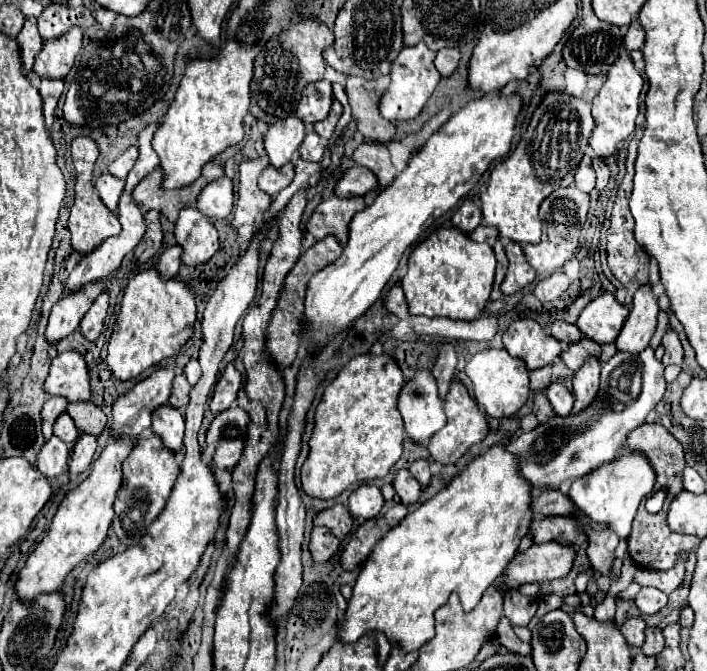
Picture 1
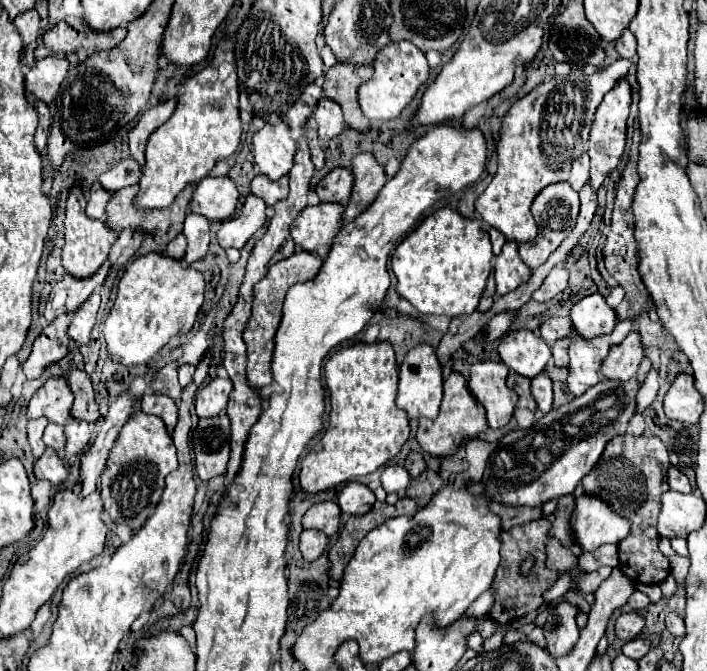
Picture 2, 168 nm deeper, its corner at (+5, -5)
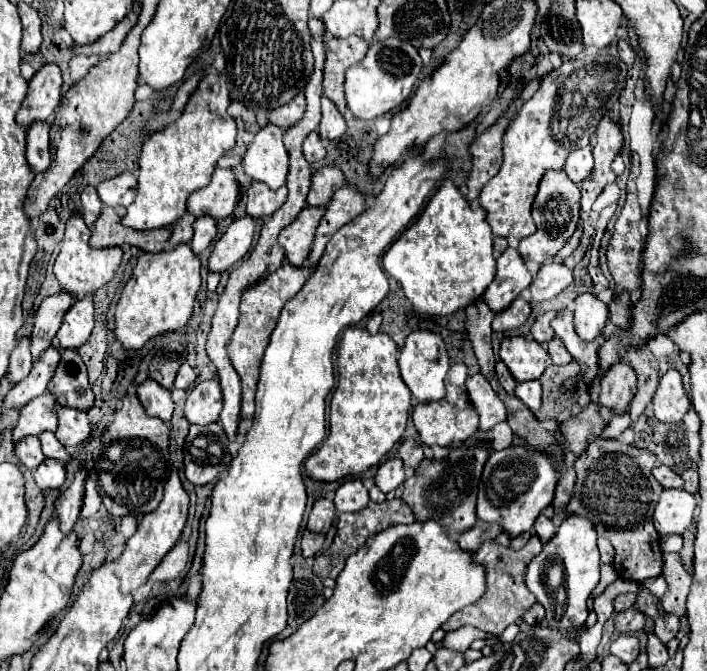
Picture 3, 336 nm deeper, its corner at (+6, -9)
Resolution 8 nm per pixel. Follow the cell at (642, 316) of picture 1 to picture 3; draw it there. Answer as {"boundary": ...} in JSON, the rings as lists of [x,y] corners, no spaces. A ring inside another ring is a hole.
{"boundary":[[[617,362],[599,378],[601,406],[613,408],[617,414],[627,412],[627,404],[637,392],[637,374],[631,364]]]}

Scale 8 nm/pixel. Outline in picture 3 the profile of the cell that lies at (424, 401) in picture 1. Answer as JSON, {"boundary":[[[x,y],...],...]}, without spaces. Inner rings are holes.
{"boundary":[[[417,330],[409,334],[399,354],[399,368],[401,368],[401,378],[413,396],[413,404],[437,402],[445,398],[445,374],[449,370],[449,356],[439,334],[427,330]]]}

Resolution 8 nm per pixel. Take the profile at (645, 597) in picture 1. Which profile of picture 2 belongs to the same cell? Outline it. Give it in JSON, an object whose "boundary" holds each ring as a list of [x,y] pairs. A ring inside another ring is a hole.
{"boundary":[[[634,592],[630,598],[628,598],[628,606],[632,608],[632,610],[644,610],[644,608],[648,608],[648,604],[650,604],[650,598],[646,596],[646,594],[642,594],[642,592]]]}

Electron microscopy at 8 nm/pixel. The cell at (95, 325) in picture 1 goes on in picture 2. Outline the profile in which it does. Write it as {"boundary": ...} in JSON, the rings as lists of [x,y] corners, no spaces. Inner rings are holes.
{"boundary":[[[92,294],[72,316],[72,322],[68,326],[68,338],[78,344],[88,344],[90,332],[96,324],[96,312],[100,306],[100,294]]]}

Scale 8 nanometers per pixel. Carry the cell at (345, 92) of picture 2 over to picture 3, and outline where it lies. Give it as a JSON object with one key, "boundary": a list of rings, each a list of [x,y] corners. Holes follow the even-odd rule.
{"boundary":[[[329,38],[327,40],[327,58],[323,66],[323,94],[335,102],[341,114],[347,114],[345,106],[345,70],[355,62],[361,62],[369,50],[369,44],[363,38]]]}

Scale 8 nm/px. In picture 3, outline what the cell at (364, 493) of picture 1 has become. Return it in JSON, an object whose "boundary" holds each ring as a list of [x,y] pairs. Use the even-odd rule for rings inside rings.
{"boundary":[[[347,480],[335,492],[335,506],[339,512],[357,512],[369,504],[369,494],[361,480]]]}

